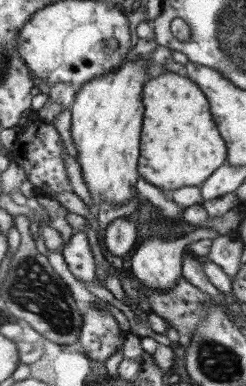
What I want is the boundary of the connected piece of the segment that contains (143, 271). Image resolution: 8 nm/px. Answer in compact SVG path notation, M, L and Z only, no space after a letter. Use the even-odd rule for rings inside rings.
M200 227L171 241L166 241L165 238L161 239L159 237L144 239L137 246L137 250L133 252L133 256L129 260L131 272L133 276L137 277L149 289L155 289L157 291L159 289L169 289L179 279L182 267L182 254L185 252L188 244L201 239L209 239L211 241L218 236L220 236L218 232L211 230L211 228Z

